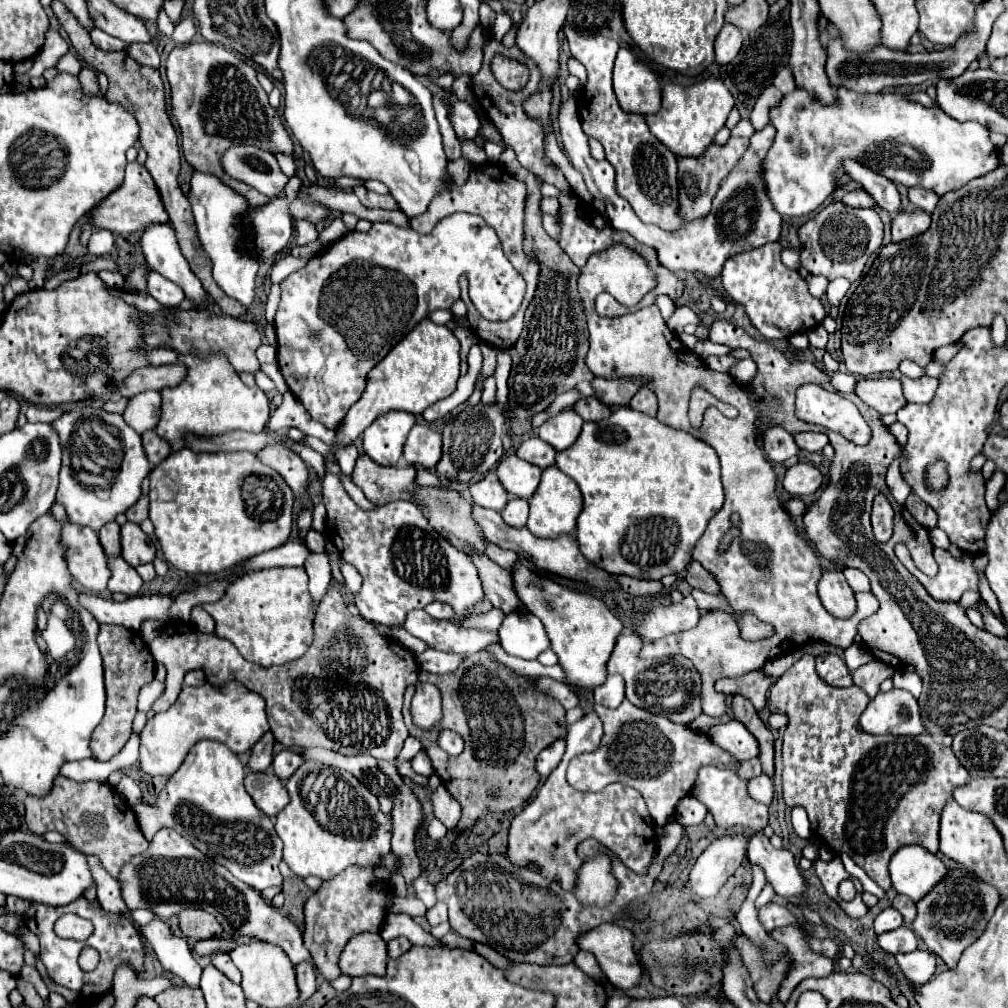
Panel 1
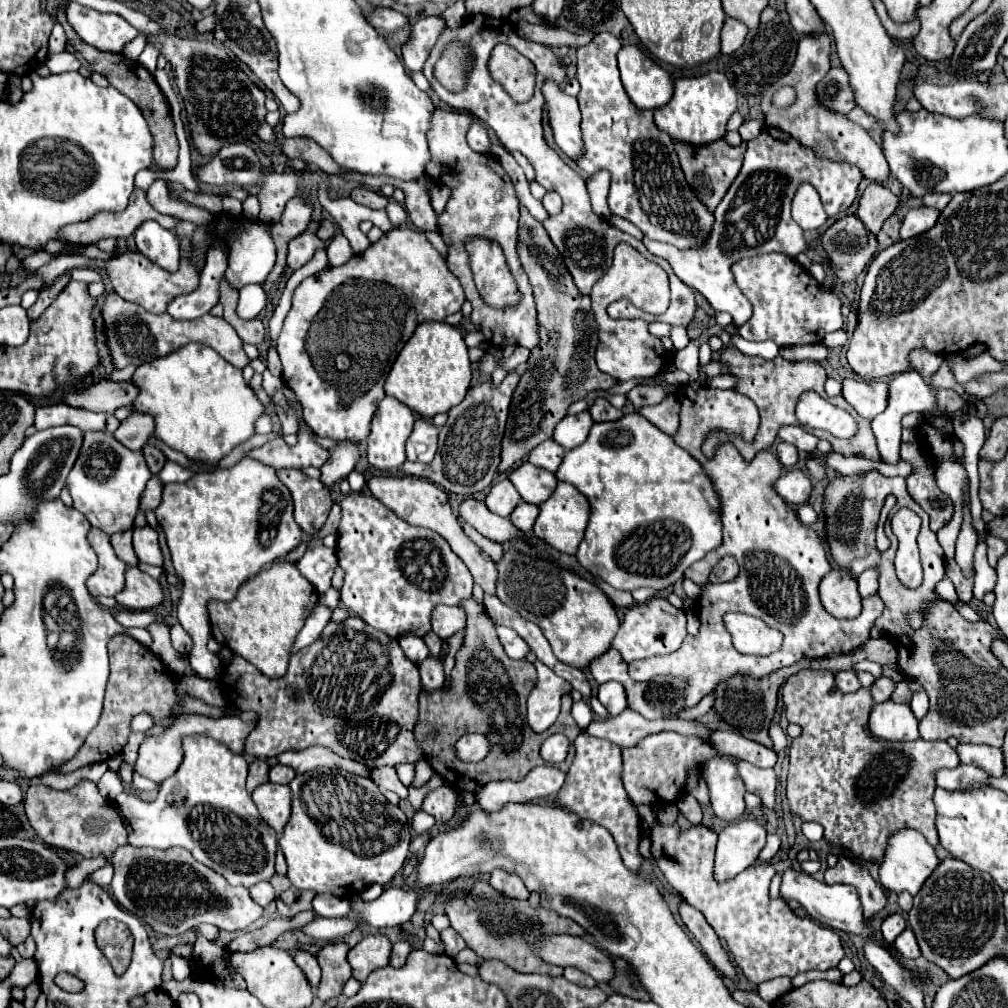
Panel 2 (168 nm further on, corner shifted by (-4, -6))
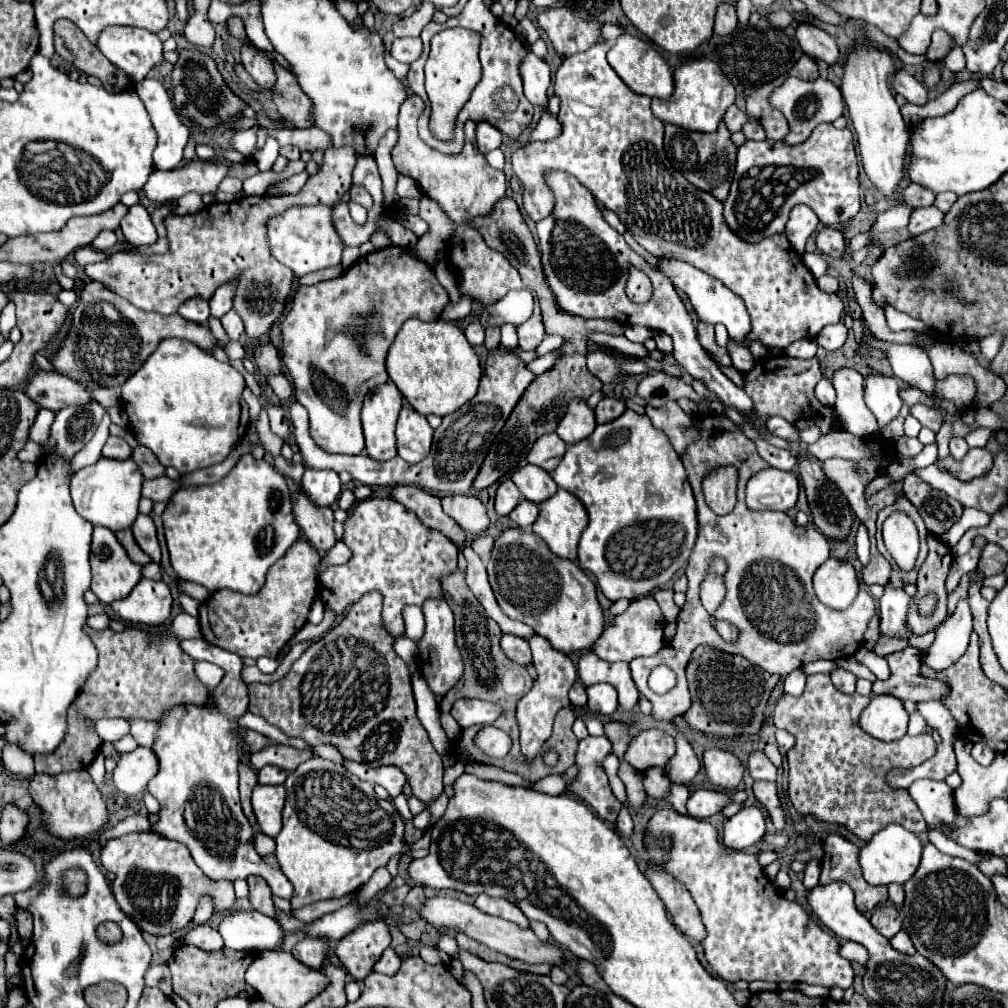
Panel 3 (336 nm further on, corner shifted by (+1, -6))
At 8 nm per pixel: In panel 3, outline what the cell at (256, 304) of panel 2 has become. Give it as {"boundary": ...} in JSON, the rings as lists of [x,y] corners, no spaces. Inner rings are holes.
{"boundary":[[[231,309],[227,315],[221,317],[221,325],[223,325],[227,337],[233,339],[233,341],[237,341],[239,335],[243,333],[243,321],[241,321],[241,317],[239,317],[233,309]]]}

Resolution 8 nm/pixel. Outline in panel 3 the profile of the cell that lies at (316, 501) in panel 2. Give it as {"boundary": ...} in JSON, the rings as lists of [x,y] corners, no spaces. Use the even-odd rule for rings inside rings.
{"boundary":[[[293,493],[293,517],[297,521],[297,525],[305,531],[305,537],[309,539],[309,543],[325,553],[329,551],[335,543],[335,531],[333,531],[333,511],[331,509],[315,509],[307,497],[303,497],[303,493]]]}

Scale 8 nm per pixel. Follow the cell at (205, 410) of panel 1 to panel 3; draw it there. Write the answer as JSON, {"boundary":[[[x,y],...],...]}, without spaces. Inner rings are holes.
{"boundary":[[[163,339],[157,349],[149,355],[143,367],[127,379],[123,385],[123,411],[129,417],[129,429],[135,433],[137,441],[151,449],[161,465],[175,467],[181,475],[193,473],[221,463],[233,445],[245,435],[248,429],[249,412],[243,403],[242,393],[245,381],[239,371],[229,363],[217,361],[211,353],[203,351],[191,341],[183,339]]]}

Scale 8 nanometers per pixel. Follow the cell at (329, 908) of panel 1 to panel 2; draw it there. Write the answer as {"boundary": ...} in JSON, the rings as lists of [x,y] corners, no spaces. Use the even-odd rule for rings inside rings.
{"boundary":[[[336,941],[336,943],[328,943],[326,947],[322,947],[318,951],[318,963],[322,967],[322,981],[318,985],[316,995],[322,1001],[328,1001],[332,997],[338,997],[342,993],[344,983],[352,977],[352,969],[346,961],[346,953],[348,953],[348,943],[344,941]]]}

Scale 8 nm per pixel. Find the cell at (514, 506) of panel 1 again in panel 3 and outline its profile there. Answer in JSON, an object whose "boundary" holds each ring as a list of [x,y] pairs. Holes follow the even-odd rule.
{"boundary":[[[525,499],[509,515],[509,519],[521,529],[529,529],[537,517],[539,517],[539,505],[533,501],[525,501]]]}

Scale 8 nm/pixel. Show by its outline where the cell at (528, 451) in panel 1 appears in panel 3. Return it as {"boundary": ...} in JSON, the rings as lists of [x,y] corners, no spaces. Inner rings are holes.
{"boundary":[[[555,431],[553,433],[545,433],[543,437],[539,437],[533,443],[527,461],[551,473],[559,465],[561,457],[565,455],[565,449],[567,449],[565,441]]]}

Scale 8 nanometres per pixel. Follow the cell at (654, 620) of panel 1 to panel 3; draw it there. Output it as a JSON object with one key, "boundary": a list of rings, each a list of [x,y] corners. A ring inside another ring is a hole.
{"boundary":[[[651,595],[639,597],[629,603],[629,607],[625,609],[623,615],[615,617],[613,623],[609,623],[603,629],[601,637],[595,641],[591,651],[609,663],[613,663],[613,661],[627,661],[629,663],[635,657],[655,655],[663,649],[663,627],[665,627],[665,617],[663,617],[659,605],[655,603],[655,599]]]}

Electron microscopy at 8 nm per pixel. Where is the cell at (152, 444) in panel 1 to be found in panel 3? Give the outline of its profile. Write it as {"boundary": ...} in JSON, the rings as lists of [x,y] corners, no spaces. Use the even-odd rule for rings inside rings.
{"boundary":[[[143,445],[133,449],[131,459],[139,465],[139,469],[141,469],[145,479],[155,479],[155,477],[165,473],[165,467],[159,465],[159,461],[155,461],[155,455],[149,449],[143,449]]]}

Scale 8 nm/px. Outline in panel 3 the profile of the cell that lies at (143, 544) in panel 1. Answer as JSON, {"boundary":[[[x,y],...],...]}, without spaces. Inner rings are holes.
{"boundary":[[[141,515],[135,519],[133,523],[133,535],[139,543],[139,547],[155,561],[159,563],[161,561],[161,547],[159,547],[159,541],[157,541],[157,529],[155,529],[155,523],[151,519],[151,515]]]}

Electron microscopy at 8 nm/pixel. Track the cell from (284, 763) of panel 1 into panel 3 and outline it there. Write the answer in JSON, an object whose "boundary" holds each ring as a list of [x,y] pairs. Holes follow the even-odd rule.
{"boundary":[[[263,767],[257,771],[257,783],[259,785],[281,785],[285,783],[287,771],[279,769],[279,767]]]}

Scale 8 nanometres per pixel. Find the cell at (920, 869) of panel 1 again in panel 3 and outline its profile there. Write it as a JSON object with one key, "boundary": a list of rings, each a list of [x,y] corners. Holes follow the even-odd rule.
{"boundary":[[[887,825],[879,833],[875,833],[859,851],[859,865],[863,871],[863,879],[869,885],[891,885],[891,883],[905,883],[921,861],[923,845],[915,833],[907,831],[901,825]]]}

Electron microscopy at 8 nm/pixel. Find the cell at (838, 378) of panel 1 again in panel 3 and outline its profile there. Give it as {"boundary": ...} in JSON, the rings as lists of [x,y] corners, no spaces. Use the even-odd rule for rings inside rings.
{"boundary":[[[821,379],[816,387],[815,394],[817,399],[825,406],[833,407],[835,404],[836,394],[833,385],[829,379]]]}

